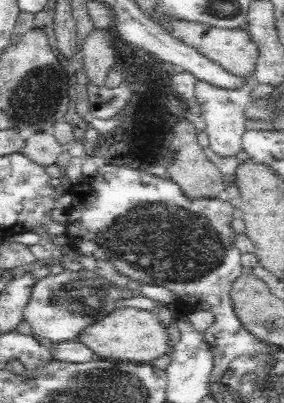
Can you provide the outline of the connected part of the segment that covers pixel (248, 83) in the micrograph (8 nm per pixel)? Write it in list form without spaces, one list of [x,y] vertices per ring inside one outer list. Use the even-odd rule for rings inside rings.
[[[253,73],[249,77],[243,77],[243,82],[236,87],[215,87],[203,80],[195,80],[194,92],[206,122],[206,133],[208,134],[208,147],[221,158],[233,158],[241,152],[241,140],[245,129],[245,119],[242,117],[242,108],[250,99],[253,88],[257,86],[258,79]]]

